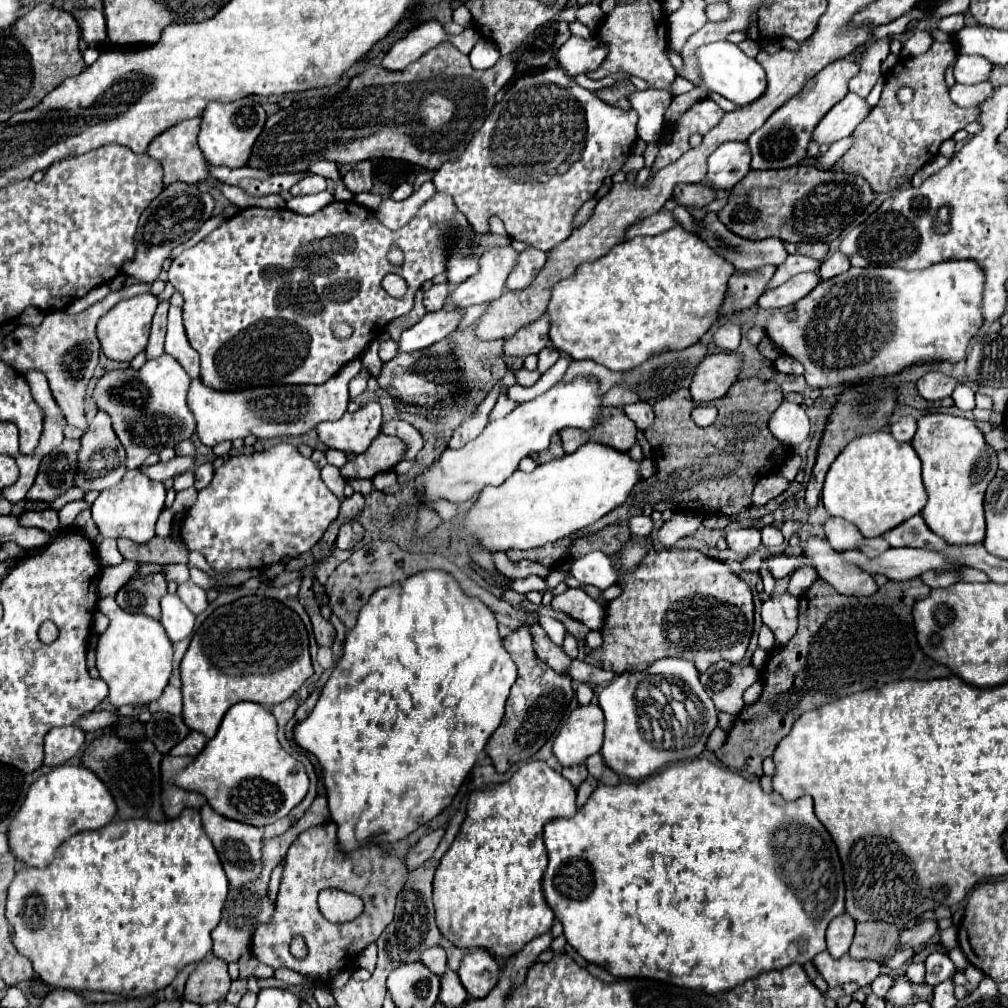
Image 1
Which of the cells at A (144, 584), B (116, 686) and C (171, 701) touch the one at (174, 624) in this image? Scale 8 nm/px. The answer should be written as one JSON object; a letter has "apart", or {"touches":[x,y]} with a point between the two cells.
{"A":{"touches":[160,607]},"B":{"touches":[165,631]},"C":"apart"}

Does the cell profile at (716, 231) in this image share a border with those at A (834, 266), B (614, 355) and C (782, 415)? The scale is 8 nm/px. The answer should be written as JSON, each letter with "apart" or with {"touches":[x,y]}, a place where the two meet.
{"A":"apart","B":{"touches":[714,251]},"C":"apart"}

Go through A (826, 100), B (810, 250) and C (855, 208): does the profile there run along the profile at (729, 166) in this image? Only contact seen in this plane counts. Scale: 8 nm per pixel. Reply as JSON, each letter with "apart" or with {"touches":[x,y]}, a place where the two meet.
{"A":{"touches":[750,154]},"B":"apart","C":{"touches":[740,180]}}

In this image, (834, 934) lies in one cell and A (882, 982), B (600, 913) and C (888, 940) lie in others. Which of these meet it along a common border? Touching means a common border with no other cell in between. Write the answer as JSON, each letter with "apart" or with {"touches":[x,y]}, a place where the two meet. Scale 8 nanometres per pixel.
{"A":"apart","B":{"touches":[828,925]},"C":{"touches":[853,937]}}

